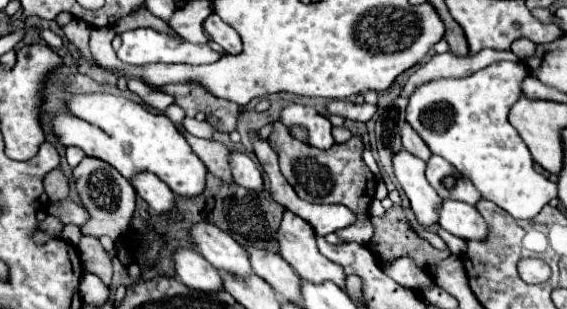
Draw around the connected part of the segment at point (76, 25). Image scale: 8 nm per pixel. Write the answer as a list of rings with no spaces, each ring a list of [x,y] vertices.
[[[71,20],[67,26],[63,26],[63,32],[65,36],[69,38],[71,44],[77,46],[77,50],[83,54],[85,60],[93,62],[91,54],[89,54],[89,48],[87,48],[87,42],[89,42],[89,26],[83,24],[83,20]]]

